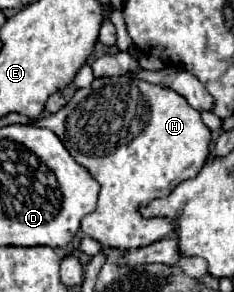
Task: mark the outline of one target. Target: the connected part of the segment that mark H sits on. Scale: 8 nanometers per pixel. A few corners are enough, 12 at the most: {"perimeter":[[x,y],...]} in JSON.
{"perimeter":[[95,78],[53,130],[99,182],[81,234],[121,252],[175,232],[141,204],[195,178],[211,132],[183,96]]}

